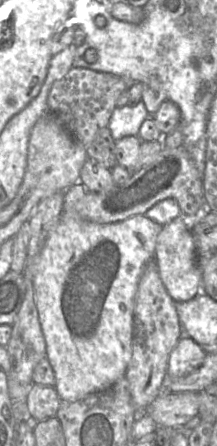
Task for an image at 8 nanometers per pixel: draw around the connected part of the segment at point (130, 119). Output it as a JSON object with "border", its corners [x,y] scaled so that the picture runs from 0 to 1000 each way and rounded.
{"border":[[[664,229],[535,238],[512,256],[498,285],[525,314],[590,303],[636,303],[659,271],[687,260]]]}

